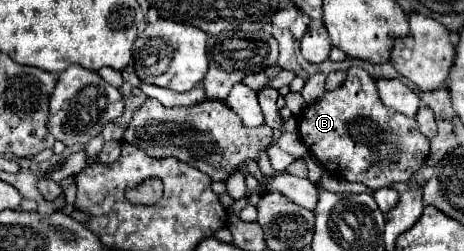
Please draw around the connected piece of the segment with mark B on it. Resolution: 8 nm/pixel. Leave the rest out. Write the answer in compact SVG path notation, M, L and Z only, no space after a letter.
M350 67L338 89L304 109L300 135L320 165L332 165L334 175L364 183L374 191L412 179L430 157L430 139L420 133L416 119L388 109L378 97L376 81L362 67Z

